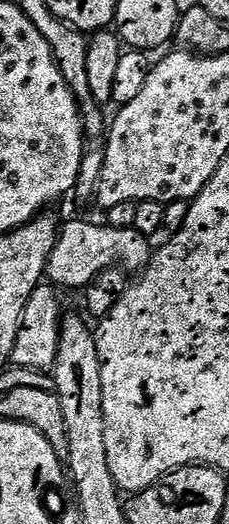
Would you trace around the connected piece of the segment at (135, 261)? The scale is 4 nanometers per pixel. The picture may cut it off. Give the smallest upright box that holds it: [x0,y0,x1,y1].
[46,222,151,292]

